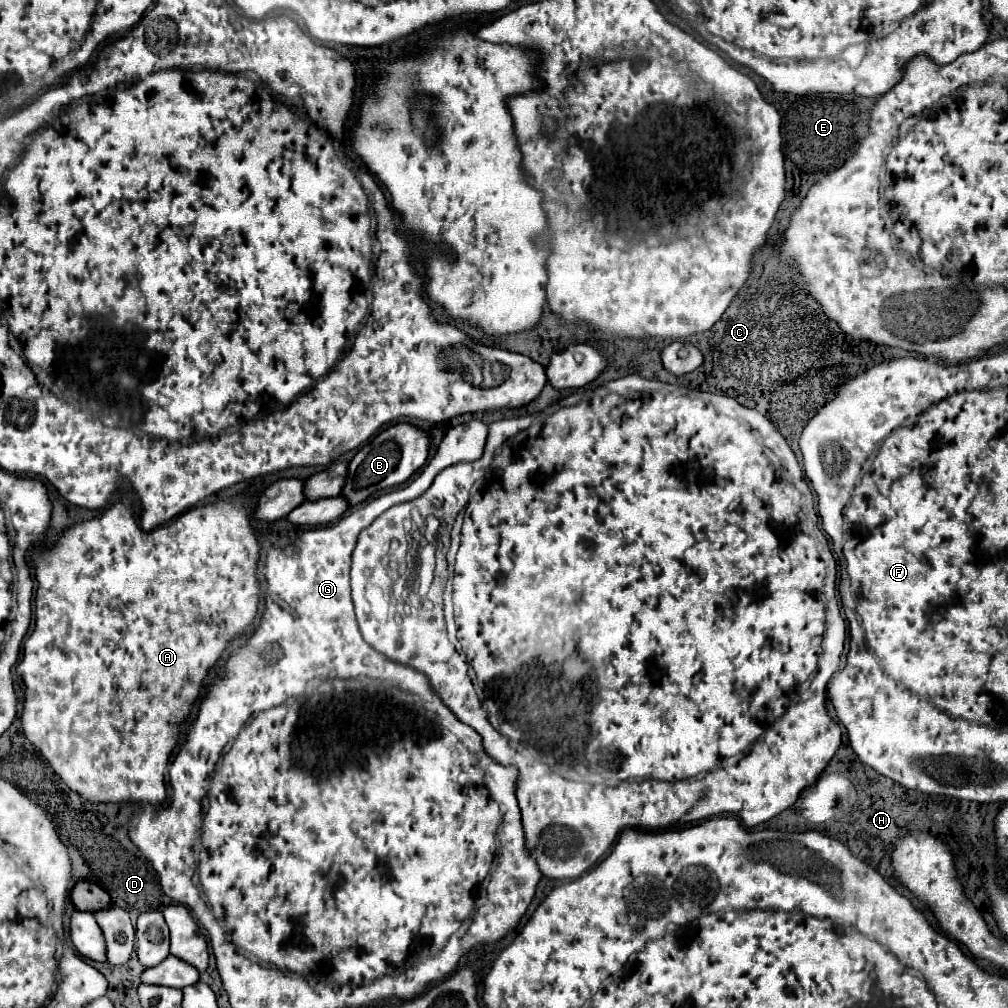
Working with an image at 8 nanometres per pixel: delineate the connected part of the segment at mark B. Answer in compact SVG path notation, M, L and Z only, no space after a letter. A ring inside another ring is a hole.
M410 423L390 425L352 457L348 467L348 481L342 489L342 495L348 499L352 507L364 503L370 495L378 493L378 489L388 489L406 483L406 479L426 463L428 451L430 451L430 435L424 429Z

